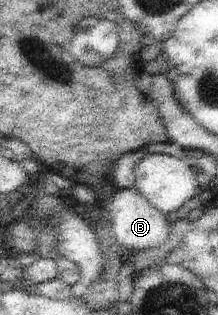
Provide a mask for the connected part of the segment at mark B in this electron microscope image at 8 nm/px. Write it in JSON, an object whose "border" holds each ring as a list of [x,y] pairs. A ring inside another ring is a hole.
{"border":[[[133,185],[130,189],[116,189],[108,203],[108,218],[112,222],[113,234],[125,250],[149,250],[162,246],[168,240],[171,224],[162,210],[155,208]]]}

